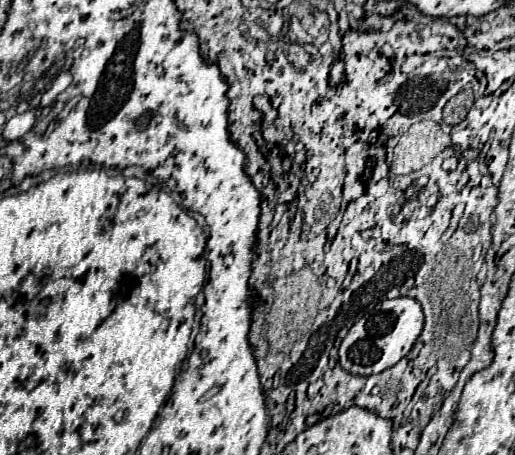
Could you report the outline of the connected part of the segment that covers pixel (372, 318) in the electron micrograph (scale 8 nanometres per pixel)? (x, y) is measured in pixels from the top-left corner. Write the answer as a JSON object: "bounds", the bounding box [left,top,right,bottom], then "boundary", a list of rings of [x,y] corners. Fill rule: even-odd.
{"bounds":[338,297,424,377],"boundary":[[[398,297],[398,299],[382,301],[376,305],[372,313],[364,315],[348,331],[348,335],[344,337],[338,349],[338,355],[340,355],[338,363],[344,371],[352,375],[368,377],[374,373],[382,373],[384,369],[390,369],[392,365],[396,365],[404,355],[408,355],[418,335],[422,333],[422,325],[424,325],[424,313],[416,299]]]}

